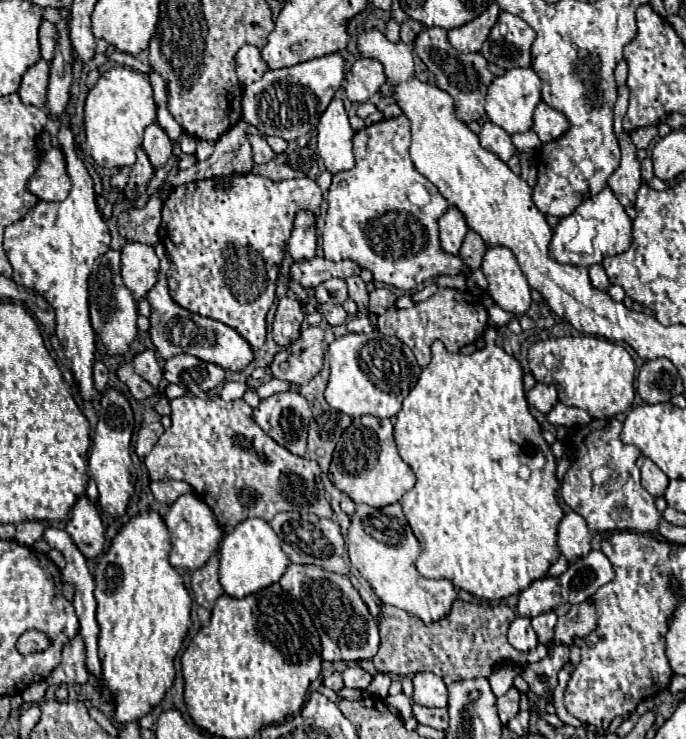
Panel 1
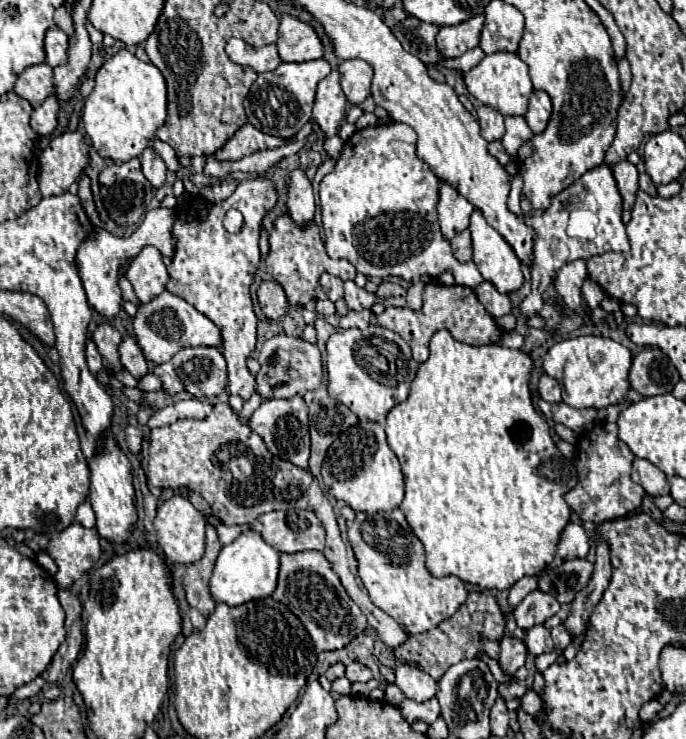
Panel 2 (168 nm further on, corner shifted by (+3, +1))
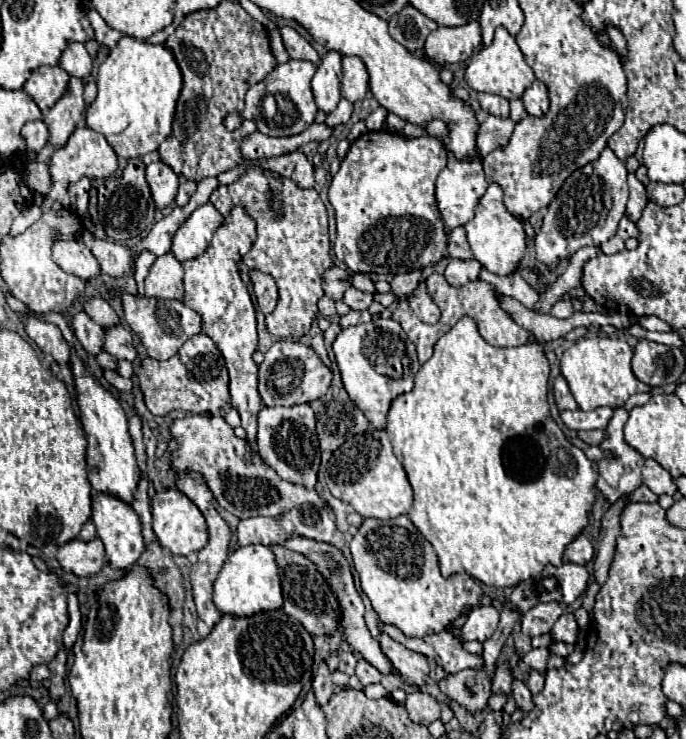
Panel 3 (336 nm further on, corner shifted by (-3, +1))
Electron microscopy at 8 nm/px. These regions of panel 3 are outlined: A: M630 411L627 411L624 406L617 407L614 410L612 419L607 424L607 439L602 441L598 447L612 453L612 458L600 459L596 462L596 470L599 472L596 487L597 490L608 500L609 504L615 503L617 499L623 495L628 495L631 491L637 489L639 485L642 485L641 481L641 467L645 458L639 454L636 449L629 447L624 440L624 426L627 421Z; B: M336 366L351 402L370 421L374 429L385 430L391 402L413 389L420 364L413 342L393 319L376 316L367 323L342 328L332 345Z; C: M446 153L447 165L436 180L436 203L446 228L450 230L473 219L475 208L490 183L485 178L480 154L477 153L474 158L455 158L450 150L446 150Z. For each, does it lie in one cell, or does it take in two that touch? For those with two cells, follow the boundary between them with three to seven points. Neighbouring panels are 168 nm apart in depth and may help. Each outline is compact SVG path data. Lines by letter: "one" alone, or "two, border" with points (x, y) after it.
A: one
B: one
C: one

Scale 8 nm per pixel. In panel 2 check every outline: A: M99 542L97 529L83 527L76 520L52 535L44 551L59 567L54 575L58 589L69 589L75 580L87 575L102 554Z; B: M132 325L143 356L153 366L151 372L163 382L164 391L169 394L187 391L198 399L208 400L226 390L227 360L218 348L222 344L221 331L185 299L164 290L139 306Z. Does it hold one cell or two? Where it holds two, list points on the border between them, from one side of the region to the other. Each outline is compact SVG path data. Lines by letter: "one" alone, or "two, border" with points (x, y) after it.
A: one
B: two, border (217, 348), (214, 346), (185, 346), (180, 348), (165, 362), (153, 366)

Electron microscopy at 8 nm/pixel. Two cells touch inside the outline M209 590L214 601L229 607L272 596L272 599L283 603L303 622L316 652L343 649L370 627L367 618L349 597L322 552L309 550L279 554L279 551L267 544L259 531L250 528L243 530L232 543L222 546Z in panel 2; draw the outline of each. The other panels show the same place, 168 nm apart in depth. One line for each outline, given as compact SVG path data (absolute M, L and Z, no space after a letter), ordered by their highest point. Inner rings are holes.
M245 529L232 543L222 546L209 582L211 596L217 603L225 603L229 607L270 597L278 582L279 568L279 551L268 545L259 531Z
M320 551L280 554L278 582L272 599L283 603L303 622L316 652L343 649L370 627L367 618L333 571L331 563Z

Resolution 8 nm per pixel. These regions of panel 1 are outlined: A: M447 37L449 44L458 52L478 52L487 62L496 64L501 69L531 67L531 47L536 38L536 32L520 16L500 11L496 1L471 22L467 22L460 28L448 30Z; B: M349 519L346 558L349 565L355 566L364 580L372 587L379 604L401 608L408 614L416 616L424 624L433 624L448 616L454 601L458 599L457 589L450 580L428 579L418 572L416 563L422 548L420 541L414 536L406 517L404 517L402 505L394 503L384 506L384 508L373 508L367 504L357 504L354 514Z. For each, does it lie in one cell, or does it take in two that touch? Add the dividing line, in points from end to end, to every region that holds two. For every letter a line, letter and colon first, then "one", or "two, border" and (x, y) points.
A: two, border (501, 11), (498, 14), (498, 19), (481, 44), (479, 52)
B: one

